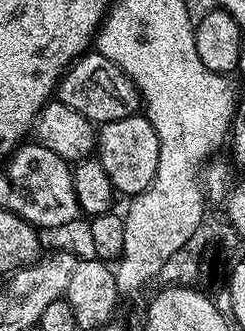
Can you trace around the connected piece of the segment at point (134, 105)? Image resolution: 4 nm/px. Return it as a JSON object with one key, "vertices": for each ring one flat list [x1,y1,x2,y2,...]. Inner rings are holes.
{"vertices":[[97,49,87,51,63,71,62,78,58,81,56,99,57,102,68,105,68,109,76,109,76,113,95,125,120,121,129,115,137,115,140,111,138,90,134,82]]}

